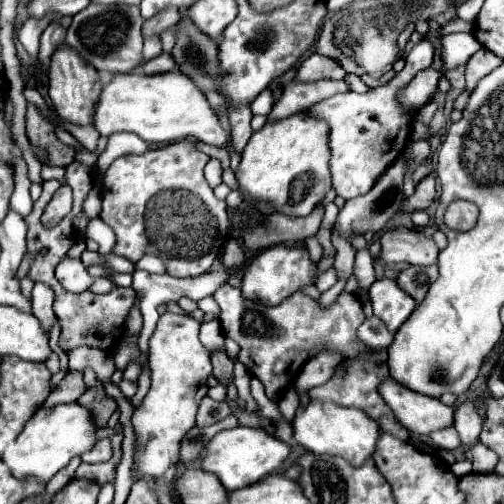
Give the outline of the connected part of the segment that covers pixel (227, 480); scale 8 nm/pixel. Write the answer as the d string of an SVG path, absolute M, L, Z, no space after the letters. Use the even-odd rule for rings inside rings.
M238 425L234 429L226 429L214 437L214 441L210 443L208 455L202 461L202 469L216 473L218 479L222 481L222 485L228 491L234 491L234 489L252 485L252 483L260 481L262 477L274 473L286 461L290 451L292 451L292 447L288 443L276 439L262 427Z

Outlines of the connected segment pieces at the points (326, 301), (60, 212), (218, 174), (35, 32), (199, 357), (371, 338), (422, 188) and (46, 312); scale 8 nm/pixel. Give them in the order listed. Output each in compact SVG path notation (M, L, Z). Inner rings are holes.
M342 279L337 280L336 285L332 286L328 291L321 294L318 303L321 307L327 308L331 305L342 293L342 289L344 289L344 285L346 285L346 281L342 281Z
M62 185L54 193L52 201L48 203L46 213L42 215L42 223L44 225L56 225L66 213L70 213L70 209L72 209L72 193L70 193L70 189L66 185Z
M210 159L206 169L204 169L204 175L206 175L206 181L210 187L218 187L222 183L222 167L220 167L220 161L218 159Z
M46 15L42 21L30 21L30 19L28 19L28 21L24 21L24 25L22 25L20 31L18 31L20 43L26 47L26 51L28 51L30 57L34 57L34 59L36 59L36 53L38 53L40 35L42 35L42 31L46 29L48 21L50 21L50 15Z
M164 313L150 337L150 369L152 385L142 405L132 415L134 431L142 445L138 457L138 473L162 477L166 469L178 463L178 445L182 437L196 425L194 417L202 397L208 393L208 377L212 373L210 351L198 339L200 321L190 315Z
M366 319L360 327L358 327L358 333L356 333L356 339L374 349L374 351L380 351L380 349L388 349L390 343L394 341L394 335L386 329L386 325L380 321L380 319Z
M428 175L424 177L418 185L412 197L408 197L402 205L402 211L418 211L418 209L428 209L428 205L434 201L436 195L436 183L434 177Z
M36 283L32 289L32 307L34 307L34 317L40 321L44 333L50 337L50 329L56 321L56 315L52 311L52 301L54 301L54 291L44 285L44 283Z

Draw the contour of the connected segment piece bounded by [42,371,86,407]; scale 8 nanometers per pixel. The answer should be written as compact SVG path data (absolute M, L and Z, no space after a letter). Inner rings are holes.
M70 371L62 379L62 383L56 389L52 389L52 393L46 397L42 407L54 407L58 403L74 403L84 391L86 391L86 385L82 381L82 373Z

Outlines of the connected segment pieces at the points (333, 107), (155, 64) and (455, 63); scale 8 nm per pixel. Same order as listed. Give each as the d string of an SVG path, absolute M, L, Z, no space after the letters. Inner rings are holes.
M424 39L408 53L404 69L398 71L386 85L374 87L368 93L336 93L306 109L308 115L324 119L330 127L330 173L332 187L340 197L352 199L368 193L378 177L402 155L406 143L410 141L416 113L398 101L398 93L416 77L418 71L428 69L432 59L434 47L428 39Z
M162 53L158 55L156 59L150 59L148 63L142 65L142 71L146 75L156 75L156 73L166 73L166 71L172 71L176 65L174 65L174 59L168 55L168 53Z
M472 31L444 36L441 40L440 54L442 71L438 71L438 73L446 73L446 71L452 71L452 69L456 69L460 65L466 65L470 55L474 55L481 47L482 45L474 37Z

